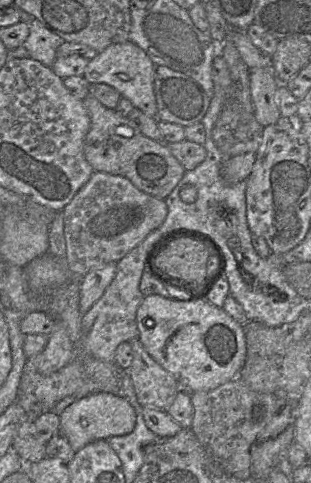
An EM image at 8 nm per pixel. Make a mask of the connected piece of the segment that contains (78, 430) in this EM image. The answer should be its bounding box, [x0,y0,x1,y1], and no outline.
[59,392,136,452]

